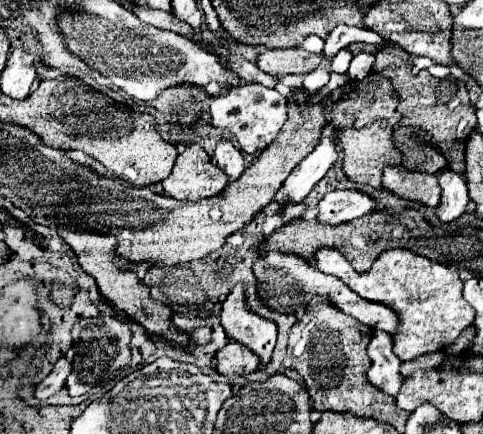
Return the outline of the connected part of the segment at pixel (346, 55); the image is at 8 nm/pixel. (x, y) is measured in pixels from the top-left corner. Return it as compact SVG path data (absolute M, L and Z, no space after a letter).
M349 47L341 49L341 51L333 57L333 61L331 61L333 71L335 71L335 73L339 73L339 75L345 75L345 73L347 73L347 69L349 69L349 63L351 63L351 59L353 59L353 57L355 57L355 53L353 53Z

